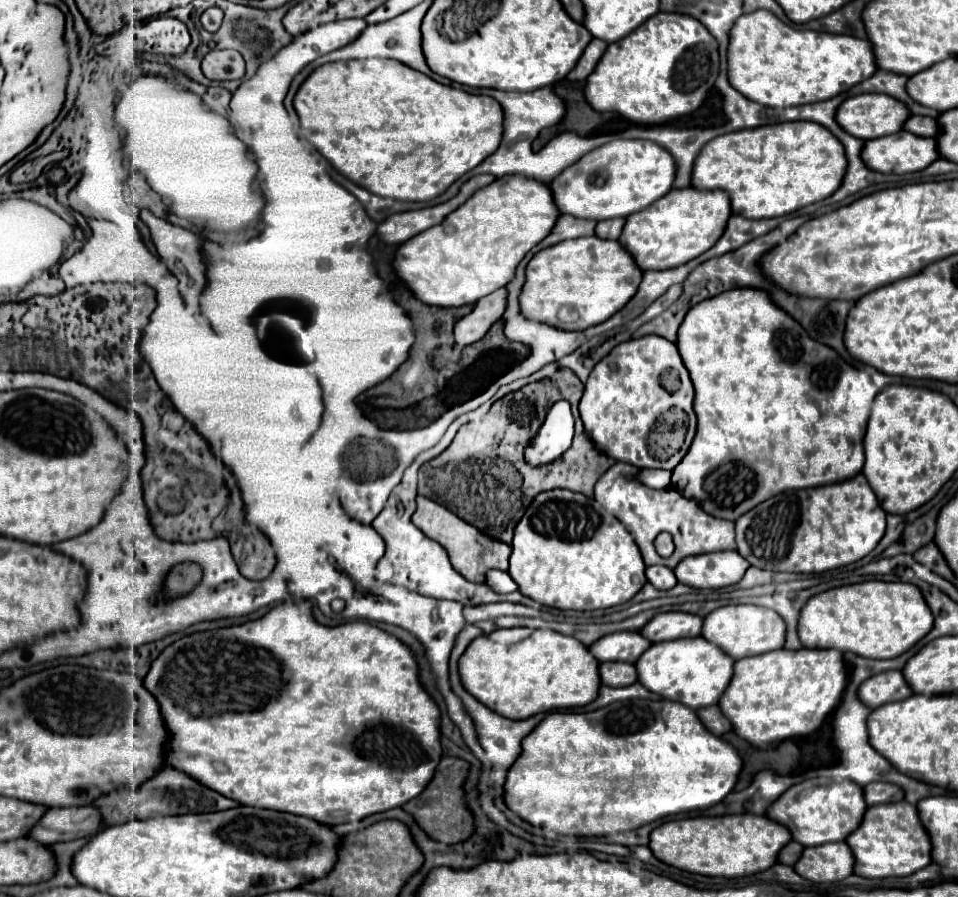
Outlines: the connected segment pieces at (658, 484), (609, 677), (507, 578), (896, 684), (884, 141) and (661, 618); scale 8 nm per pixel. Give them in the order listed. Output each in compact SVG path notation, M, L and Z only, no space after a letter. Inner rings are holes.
M649 469L641 471L641 481L651 489L667 489L671 485L671 471L667 469Z
M601 663L599 675L601 675L601 683L609 687L631 685L637 681L637 671L635 665L631 663Z
M489 571L487 573L487 585L497 593L513 593L517 591L517 583L509 573L503 571Z
M883 671L859 685L859 699L867 707L875 709L891 701L903 701L913 695L911 687L905 683L901 671Z
M907 131L869 139L861 151L863 163L877 173L913 173L937 159L933 137L919 137Z
M669 611L655 615L647 625L643 625L641 635L651 643L681 639L681 637L697 637L701 633L703 619L699 615Z

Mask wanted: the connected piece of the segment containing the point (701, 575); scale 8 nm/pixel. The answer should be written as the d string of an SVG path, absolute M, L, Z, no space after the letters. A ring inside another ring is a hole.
M715 551L685 557L675 567L675 575L679 583L694 589L721 589L739 583L747 569L749 561L737 551Z

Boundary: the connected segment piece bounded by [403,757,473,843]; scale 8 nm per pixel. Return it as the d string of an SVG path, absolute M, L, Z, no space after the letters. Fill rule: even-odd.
M443 757L435 769L433 779L423 789L423 793L403 807L407 813L415 817L415 823L435 841L459 843L473 833L473 817L463 805L461 781L465 781L465 773L457 769L457 757Z

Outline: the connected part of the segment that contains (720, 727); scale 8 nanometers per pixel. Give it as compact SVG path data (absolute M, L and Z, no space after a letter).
M711 705L709 709L697 709L695 713L713 735L723 735L731 729L731 723L725 719L725 715L721 713L721 709L717 705Z

